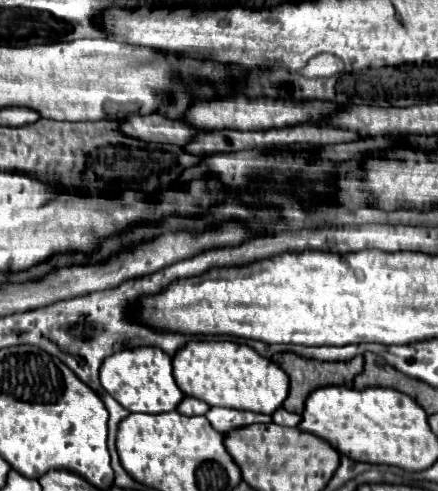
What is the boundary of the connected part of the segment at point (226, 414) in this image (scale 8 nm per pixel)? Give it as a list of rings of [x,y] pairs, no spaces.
[[[212,407],[206,413],[206,419],[222,435],[226,435],[228,431],[232,431],[236,427],[246,427],[246,425],[252,425],[252,423],[270,423],[272,421],[270,415],[256,415],[252,411],[228,411],[228,409],[220,409],[220,407]]]

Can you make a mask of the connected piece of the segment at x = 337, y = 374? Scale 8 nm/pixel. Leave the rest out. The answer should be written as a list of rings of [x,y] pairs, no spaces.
[[[294,353],[280,355],[280,367],[290,377],[290,395],[284,401],[284,409],[292,413],[304,411],[304,401],[318,387],[354,387],[354,377],[362,373],[364,357],[358,355],[346,363],[324,363],[304,359]]]

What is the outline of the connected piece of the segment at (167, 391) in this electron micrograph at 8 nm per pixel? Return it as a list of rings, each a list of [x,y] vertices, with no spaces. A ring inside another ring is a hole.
[[[138,347],[110,355],[100,367],[100,383],[130,413],[168,413],[184,399],[172,377],[172,357],[156,347]]]

